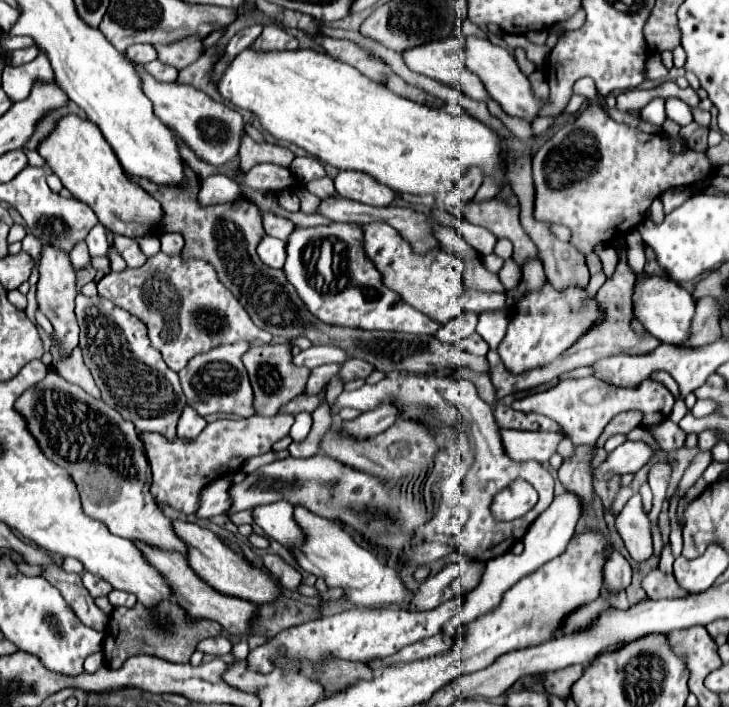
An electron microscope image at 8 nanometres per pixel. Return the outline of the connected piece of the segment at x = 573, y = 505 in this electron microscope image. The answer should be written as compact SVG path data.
M565 491L563 495L557 495L553 499L553 503L547 507L547 511L543 511L543 515L539 515L539 519L535 519L535 523L531 523L531 527L527 529L525 537L523 537L523 543L525 543L525 551L521 555L513 555L513 553L505 553L505 555L499 555L495 559L491 559L487 565L485 565L485 571L483 571L483 577L479 581L479 585L467 593L465 597L465 603L461 605L459 613L447 623L445 627L445 633L443 637L445 639L453 639L459 629L465 629L467 623L471 623L473 619L477 619L479 615L491 611L493 607L497 607L501 603L501 597L503 593L515 585L523 575L529 575L533 573L535 569L539 569L543 563L559 557L567 543L571 541L573 533L575 533L575 525L583 513L583 505L579 503L581 497L579 495L573 495L571 491Z

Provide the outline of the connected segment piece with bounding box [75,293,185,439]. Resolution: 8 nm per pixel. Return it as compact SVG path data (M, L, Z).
M79 293L75 299L75 315L81 327L79 347L101 389L101 399L125 419L131 419L137 431L153 431L165 439L175 439L175 427L185 409L183 391L177 373L151 347L145 323L99 295L85 297Z

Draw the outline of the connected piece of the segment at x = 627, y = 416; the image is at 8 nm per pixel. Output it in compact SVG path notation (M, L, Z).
M627 411L627 413L619 413L615 419L611 419L605 427L605 431L601 433L601 437L597 439L597 447L603 447L605 441L611 437L611 435L623 434L627 435L631 429L635 429L637 425L641 425L641 417L643 413L641 411Z

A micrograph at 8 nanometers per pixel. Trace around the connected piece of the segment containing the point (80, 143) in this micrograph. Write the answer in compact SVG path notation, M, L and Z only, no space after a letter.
M73 113L61 117L55 129L37 145L37 153L45 159L51 173L61 179L63 187L75 199L87 203L95 211L99 223L103 223L111 233L125 237L147 235L147 227L155 227L155 223L159 223L163 215L159 203L137 183L127 179L99 127L95 127L89 119L81 119Z

